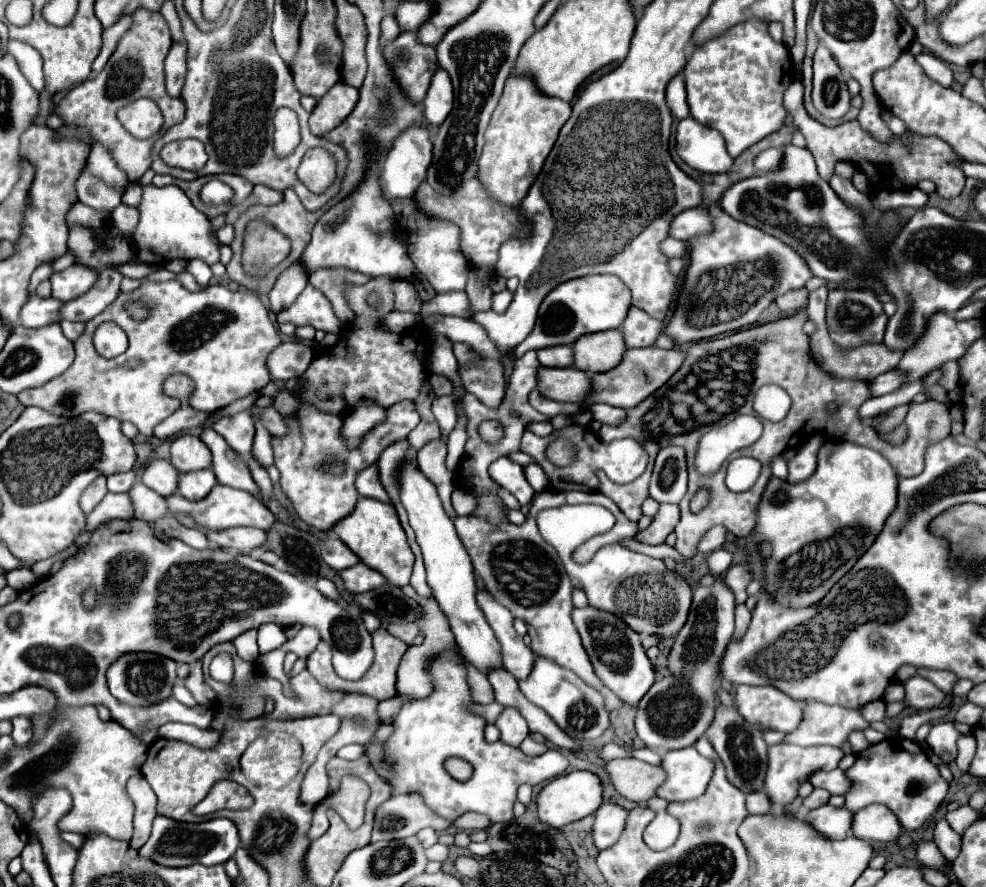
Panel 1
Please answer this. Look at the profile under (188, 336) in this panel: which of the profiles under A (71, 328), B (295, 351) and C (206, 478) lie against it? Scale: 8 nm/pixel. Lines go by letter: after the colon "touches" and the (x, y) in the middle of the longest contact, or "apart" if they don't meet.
A: touches (82, 333)
B: touches (267, 357)
C: apart

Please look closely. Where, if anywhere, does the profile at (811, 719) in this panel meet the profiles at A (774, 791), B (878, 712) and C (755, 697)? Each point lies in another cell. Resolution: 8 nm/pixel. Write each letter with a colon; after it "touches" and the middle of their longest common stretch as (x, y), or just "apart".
A: touches (810, 745)
B: touches (863, 717)
C: touches (800, 720)

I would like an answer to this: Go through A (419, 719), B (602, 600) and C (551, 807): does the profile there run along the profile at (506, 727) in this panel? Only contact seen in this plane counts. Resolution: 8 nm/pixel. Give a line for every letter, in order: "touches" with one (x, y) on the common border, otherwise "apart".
A: touches (508, 744)
B: apart
C: apart

